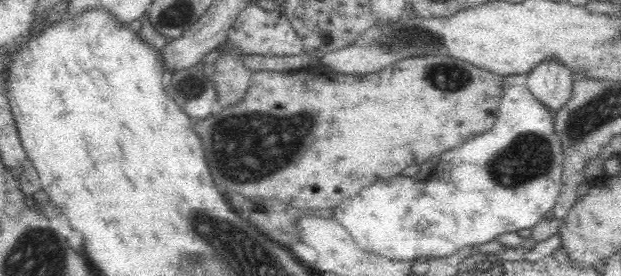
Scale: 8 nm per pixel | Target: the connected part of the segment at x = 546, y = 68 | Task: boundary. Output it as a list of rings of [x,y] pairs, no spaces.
[[[549,59],[547,63],[537,64],[523,82],[530,93],[551,110],[551,114],[557,113],[560,107],[571,98],[573,75],[560,61]]]

